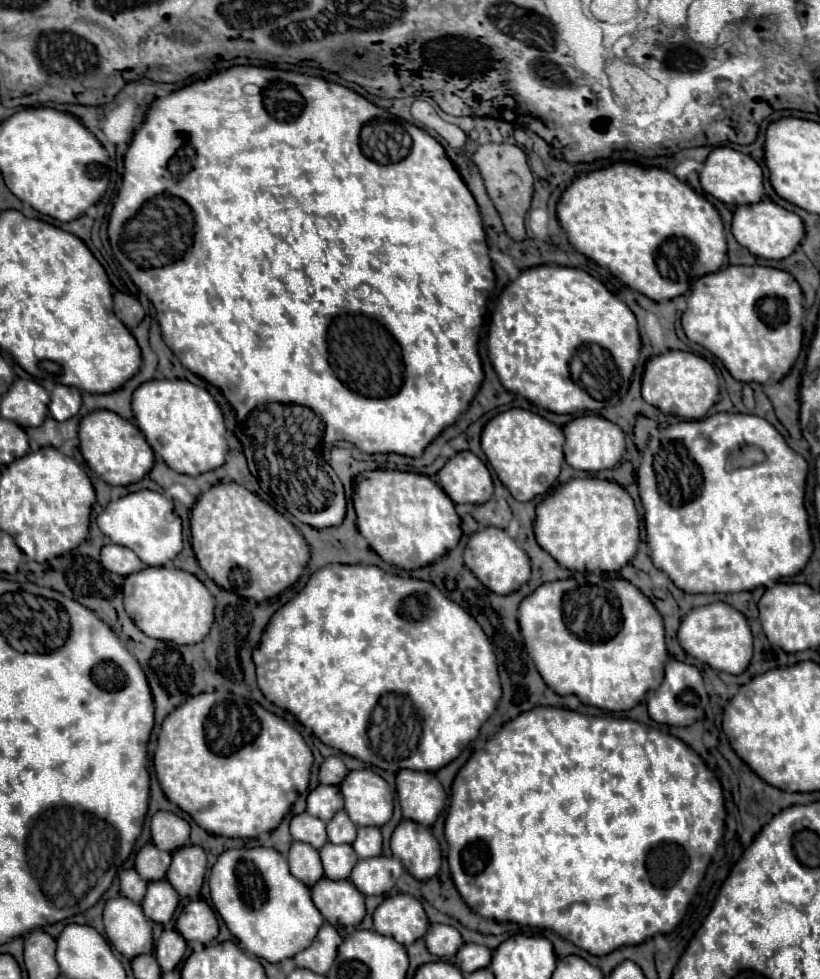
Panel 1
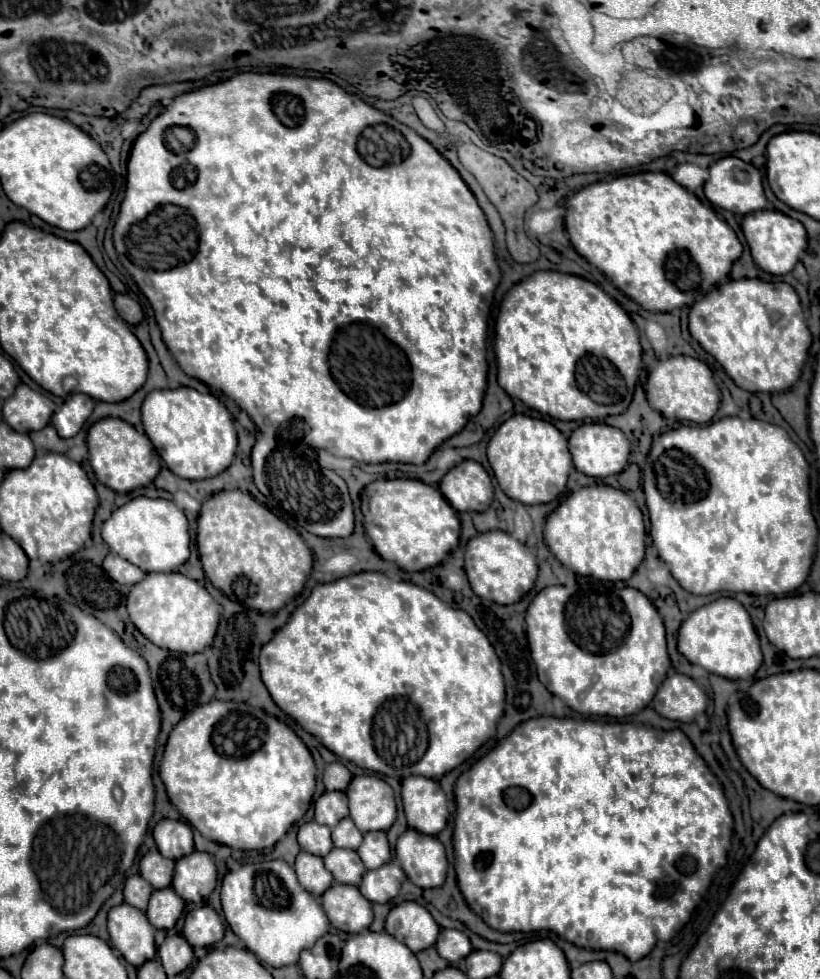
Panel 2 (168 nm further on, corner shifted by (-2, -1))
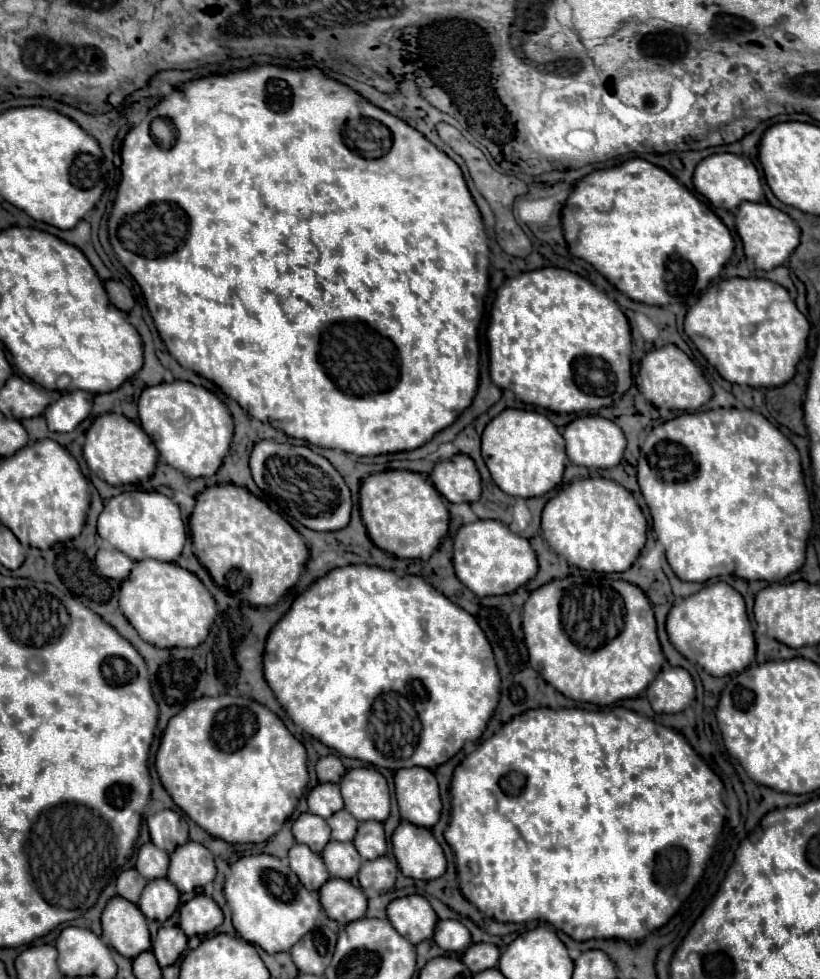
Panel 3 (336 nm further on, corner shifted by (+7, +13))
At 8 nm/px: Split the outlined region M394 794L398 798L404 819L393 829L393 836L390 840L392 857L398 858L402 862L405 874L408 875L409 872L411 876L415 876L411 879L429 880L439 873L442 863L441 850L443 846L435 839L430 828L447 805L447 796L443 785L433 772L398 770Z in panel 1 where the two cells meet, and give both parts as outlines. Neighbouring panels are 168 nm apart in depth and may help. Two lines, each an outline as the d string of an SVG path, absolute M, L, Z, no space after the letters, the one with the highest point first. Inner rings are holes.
M398 770L394 794L404 819L430 828L447 805L443 785L433 772Z
M407 819L401 820L393 829L391 836L391 853L392 857L398 858L402 862L405 869L405 874L411 874L411 879L416 881L425 881L433 878L439 873L442 863L441 850L443 846L435 839L430 827L423 826L417 822L412 822Z

